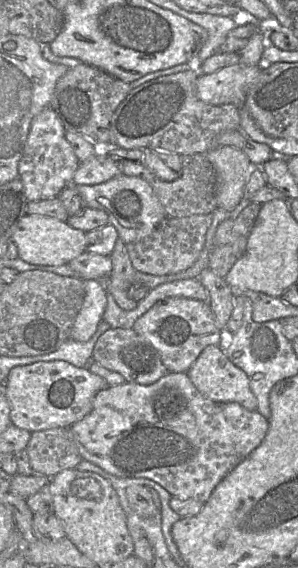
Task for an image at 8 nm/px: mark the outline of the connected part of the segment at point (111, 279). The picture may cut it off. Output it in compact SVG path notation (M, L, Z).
M118 238L112 253L109 255L112 269L106 279L101 279L105 290L115 299L117 305L126 311L136 308L138 302L127 296L128 290L134 285L136 271L126 249L126 244Z

